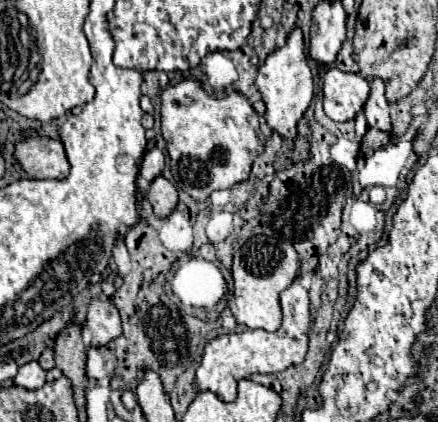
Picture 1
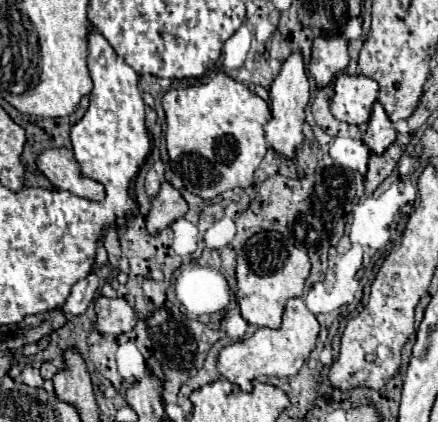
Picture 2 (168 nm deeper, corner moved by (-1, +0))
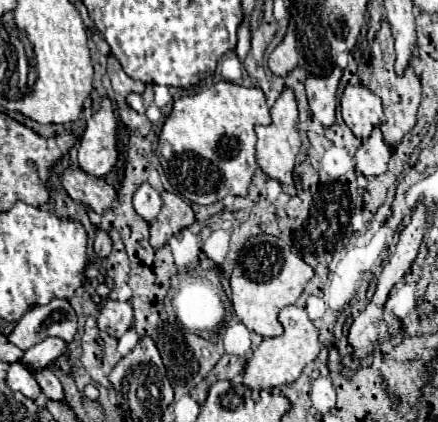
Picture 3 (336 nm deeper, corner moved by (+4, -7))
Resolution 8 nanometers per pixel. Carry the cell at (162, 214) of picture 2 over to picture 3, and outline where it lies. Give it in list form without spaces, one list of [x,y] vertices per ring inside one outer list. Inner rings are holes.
[[[163,191],[163,193],[161,193],[161,199],[163,199],[161,213],[159,213],[159,217],[155,219],[155,223],[149,225],[151,245],[153,245],[155,249],[157,249],[157,247],[163,247],[169,237],[177,235],[181,229],[189,227],[189,225],[195,221],[193,209],[191,209],[181,197],[177,197],[175,193]]]

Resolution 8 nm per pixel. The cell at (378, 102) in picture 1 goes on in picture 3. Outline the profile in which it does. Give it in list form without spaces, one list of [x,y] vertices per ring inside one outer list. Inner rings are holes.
[[[375,127],[375,131],[369,135],[369,139],[355,153],[355,169],[365,177],[381,175],[387,171],[389,157],[391,157],[391,147],[387,147],[387,143],[383,143],[383,135]]]

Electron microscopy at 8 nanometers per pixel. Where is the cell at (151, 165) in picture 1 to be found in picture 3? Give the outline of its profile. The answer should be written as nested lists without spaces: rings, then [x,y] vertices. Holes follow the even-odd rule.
[[[149,183],[139,185],[139,189],[133,195],[133,207],[139,217],[143,217],[147,223],[155,221],[161,209],[161,197],[159,191],[155,191]]]

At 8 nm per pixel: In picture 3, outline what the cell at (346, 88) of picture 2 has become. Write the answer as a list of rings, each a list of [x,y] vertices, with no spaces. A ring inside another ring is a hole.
[[[353,85],[343,91],[341,115],[355,137],[361,139],[367,139],[373,127],[379,127],[385,121],[379,97],[363,85]]]

